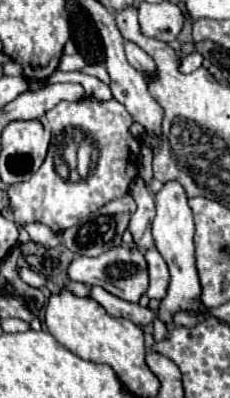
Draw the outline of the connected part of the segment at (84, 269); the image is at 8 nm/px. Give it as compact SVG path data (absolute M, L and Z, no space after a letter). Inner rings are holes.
M118 246L118 248L112 248L112 250L96 256L96 258L88 258L88 256L74 258L72 264L68 266L68 278L74 282L102 286L110 294L114 294L122 300L128 300L128 302L138 302L140 296L148 290L146 260L144 260L142 252L134 246ZM108 286L112 286L112 288L108 288Z

